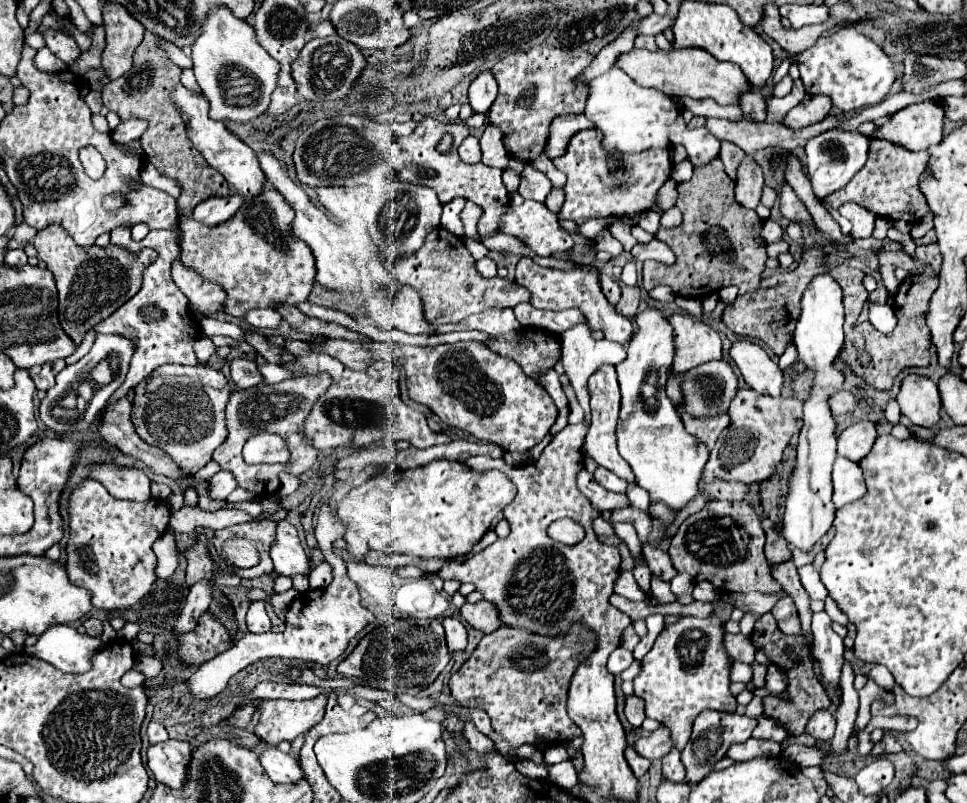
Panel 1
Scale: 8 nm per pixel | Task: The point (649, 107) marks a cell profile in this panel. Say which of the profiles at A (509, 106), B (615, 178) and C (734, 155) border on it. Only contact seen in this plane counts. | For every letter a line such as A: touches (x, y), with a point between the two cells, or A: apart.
A: touches (587, 96)
B: touches (646, 149)
C: touches (719, 148)

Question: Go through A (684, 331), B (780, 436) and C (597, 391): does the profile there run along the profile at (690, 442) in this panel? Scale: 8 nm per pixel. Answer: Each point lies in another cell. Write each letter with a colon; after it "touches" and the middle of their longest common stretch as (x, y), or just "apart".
A: touches (674, 339)
B: touches (702, 470)
C: touches (617, 426)

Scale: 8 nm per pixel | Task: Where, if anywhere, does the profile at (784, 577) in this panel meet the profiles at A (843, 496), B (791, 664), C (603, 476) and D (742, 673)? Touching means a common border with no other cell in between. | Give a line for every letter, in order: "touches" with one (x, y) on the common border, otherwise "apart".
A: apart
B: touches (806, 639)
C: apart
D: apart

